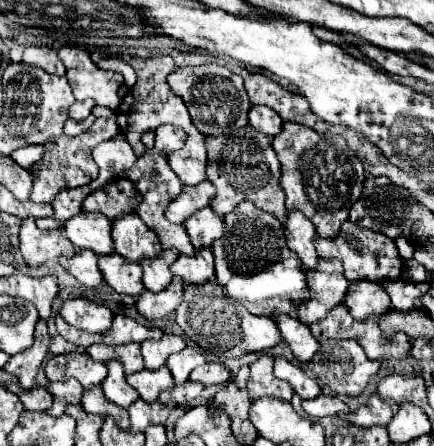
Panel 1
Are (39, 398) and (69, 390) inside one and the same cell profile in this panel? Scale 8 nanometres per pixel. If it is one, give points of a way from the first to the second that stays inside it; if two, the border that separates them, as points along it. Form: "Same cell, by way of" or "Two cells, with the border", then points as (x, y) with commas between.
Two cells, with the border (46, 387), (53, 396), (53, 404), (51, 405), (50, 409), (47, 409), (47, 412)

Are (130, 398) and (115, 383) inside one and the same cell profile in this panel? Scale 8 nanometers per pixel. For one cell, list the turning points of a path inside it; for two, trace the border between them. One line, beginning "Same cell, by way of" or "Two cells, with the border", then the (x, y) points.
Same cell, by way of (119, 394)

